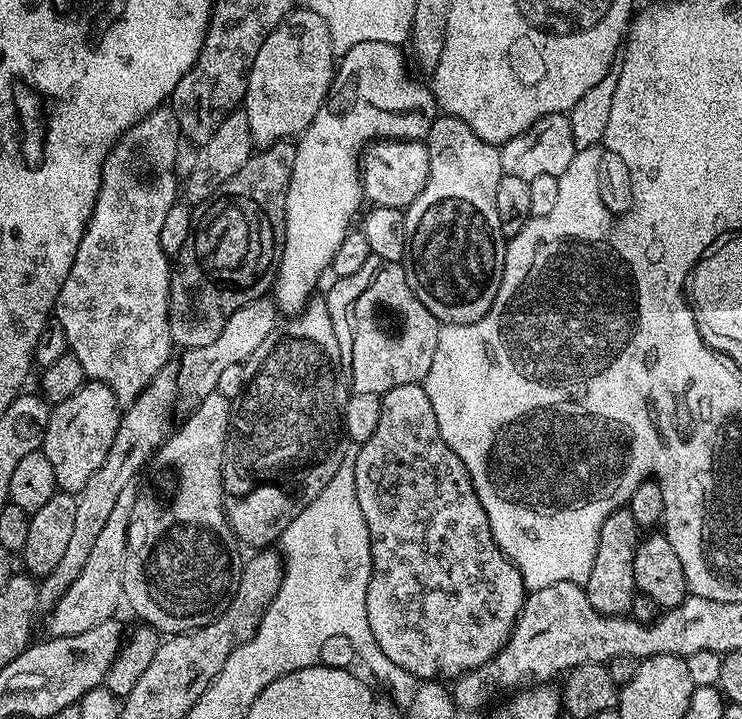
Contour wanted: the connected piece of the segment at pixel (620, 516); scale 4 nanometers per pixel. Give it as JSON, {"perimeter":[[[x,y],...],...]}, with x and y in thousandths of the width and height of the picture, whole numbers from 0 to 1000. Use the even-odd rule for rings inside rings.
{"perimeter":[[[842,704],[811,726],[806,743],[806,759],[801,771],[801,787],[795,787],[795,804],[784,814],[795,832],[795,843],[813,857],[838,857],[850,847],[852,832],[858,828],[854,809],[854,771],[860,755],[860,736],[854,715]]]}

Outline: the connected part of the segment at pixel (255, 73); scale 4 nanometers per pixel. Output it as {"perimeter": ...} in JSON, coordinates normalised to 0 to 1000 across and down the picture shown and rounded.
{"perimeter":[[[412,10],[389,17],[353,58],[334,104],[326,153],[337,170],[341,202],[372,200],[414,184],[447,125],[449,104],[450,74],[439,31]]]}

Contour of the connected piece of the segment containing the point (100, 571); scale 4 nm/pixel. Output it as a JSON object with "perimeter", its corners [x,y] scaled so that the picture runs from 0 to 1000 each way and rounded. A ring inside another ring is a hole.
{"perimeter":[[[170,677],[160,690],[158,702],[154,704],[148,722],[143,726],[143,732],[133,740],[132,748],[127,752],[127,765],[121,765],[121,776],[116,780],[116,787],[111,787],[111,796],[105,798],[105,804],[100,804],[100,809],[89,821],[89,826],[84,826],[84,832],[78,832],[78,837],[70,841],[65,857],[65,879],[66,886],[73,885],[98,885],[100,882],[111,882],[116,876],[121,876],[127,871],[132,871],[143,862],[150,862],[158,855],[156,844],[164,840],[167,826],[167,772],[170,771],[170,737],[174,736],[175,713],[181,707],[185,683],[179,677]]]}

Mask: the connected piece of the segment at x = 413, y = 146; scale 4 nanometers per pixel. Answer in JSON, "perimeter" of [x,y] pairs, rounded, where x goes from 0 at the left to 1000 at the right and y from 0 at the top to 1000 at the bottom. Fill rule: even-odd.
{"perimeter":[[[508,195],[489,207],[488,221],[482,228],[482,250],[488,267],[501,277],[508,289],[549,291],[551,284],[569,270],[574,248],[580,242],[577,202],[566,195]]]}

